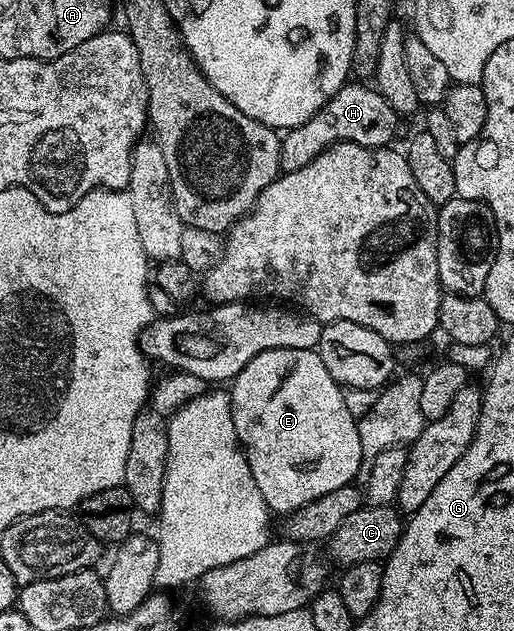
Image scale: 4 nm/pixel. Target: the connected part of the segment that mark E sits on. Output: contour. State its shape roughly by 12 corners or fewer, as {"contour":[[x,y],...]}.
{"contour":[[262,350],[230,382],[269,513],[355,481],[357,417],[319,351]]}

